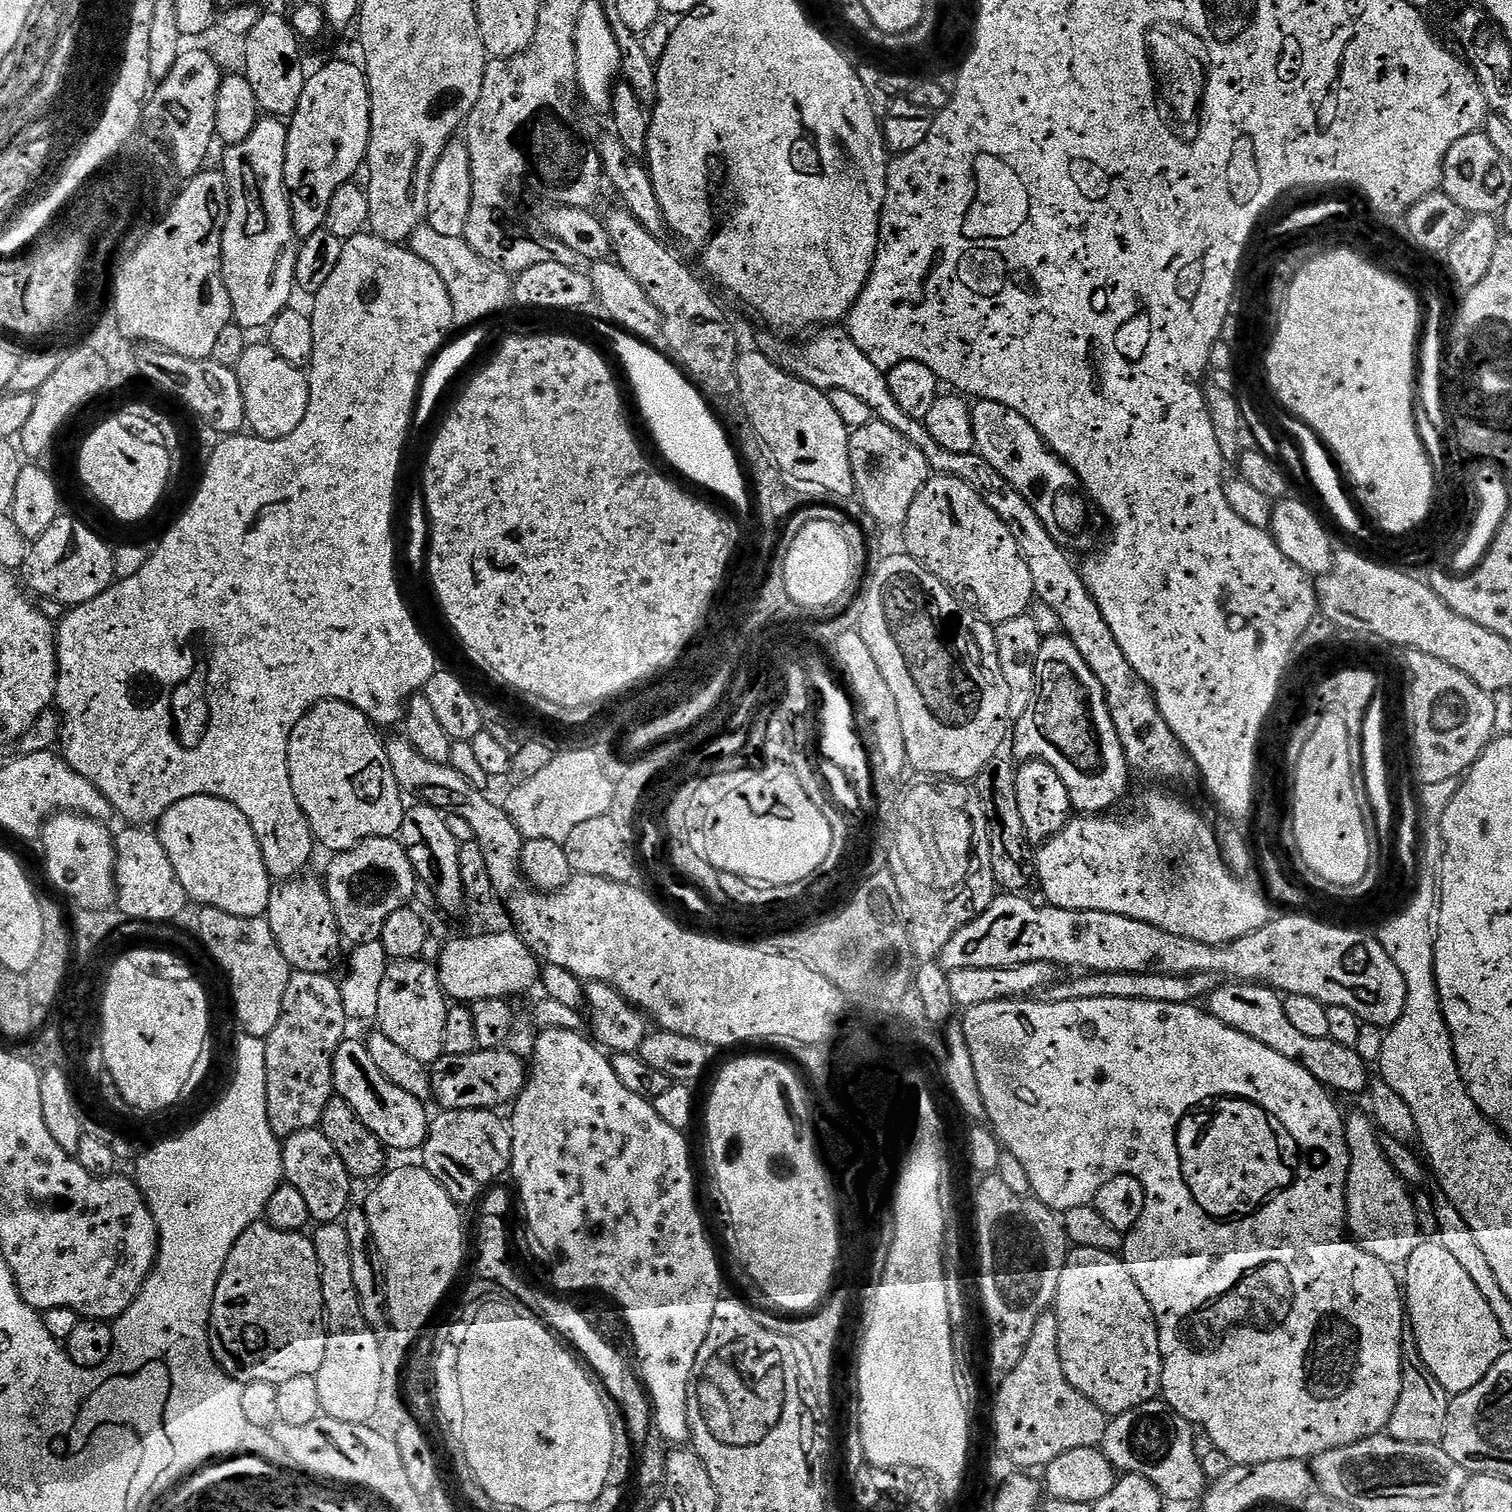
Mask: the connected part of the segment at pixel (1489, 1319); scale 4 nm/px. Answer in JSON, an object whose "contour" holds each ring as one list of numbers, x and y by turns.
{"contour":[[1421,1242,1403,1265,1402,1291,1407,1319,1430,1374,1434,1374,1450,1394,1478,1385,1494,1362,1504,1355,1506,1345,1494,1310,1490,1310,1486,1298,1482,1298,1478,1286,1474,1286,1470,1274,1466,1274,1454,1254,1438,1242]]}

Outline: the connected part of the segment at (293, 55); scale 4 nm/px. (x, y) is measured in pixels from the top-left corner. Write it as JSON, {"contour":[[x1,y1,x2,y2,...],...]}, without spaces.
{"contour":[[264,12,257,24,245,36,246,66,243,75,254,86,261,113,277,118,291,117,302,96,306,73,302,66,302,41,292,28,287,15]]}

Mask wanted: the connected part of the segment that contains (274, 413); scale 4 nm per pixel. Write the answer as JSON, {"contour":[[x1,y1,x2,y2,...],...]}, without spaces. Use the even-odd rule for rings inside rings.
{"contour":[[262,342,250,345,241,354,234,371,244,399,244,419,259,439,287,440,303,429,310,416,308,403,314,392,301,369,282,358,268,342]]}

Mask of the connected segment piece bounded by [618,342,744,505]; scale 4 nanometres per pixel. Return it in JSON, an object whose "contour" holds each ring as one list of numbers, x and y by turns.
{"contour":[[641,342,632,344,632,348,618,355,618,360,624,363,627,371,627,383,636,380,630,392,632,396,640,393,640,399,634,404,644,404,644,412,648,412,643,423,646,428,656,428,651,439,660,436,654,444,664,444,664,452,668,452,668,456,672,456,672,460,688,472,688,476,696,476,696,480,704,480,704,484,712,484,712,488,728,492,728,496,736,500,736,505,744,504,744,490,730,451,733,441,728,439,723,426,708,409,703,396,705,393,667,355,664,357,652,348,655,347]]}

